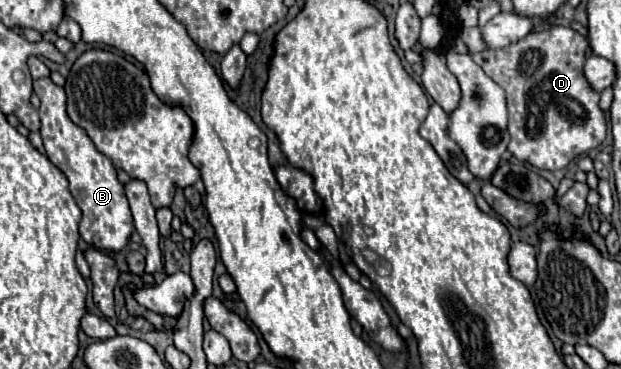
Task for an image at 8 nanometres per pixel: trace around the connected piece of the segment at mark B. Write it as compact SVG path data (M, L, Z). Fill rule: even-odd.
M50 78L34 80L34 92L40 96L40 118L42 118L42 140L50 162L62 170L70 182L70 192L82 210L80 236L92 248L100 250L122 250L134 230L132 214L124 194L124 186L118 182L116 168L108 156L98 152L84 128L74 124L66 114L66 92L56 86Z

